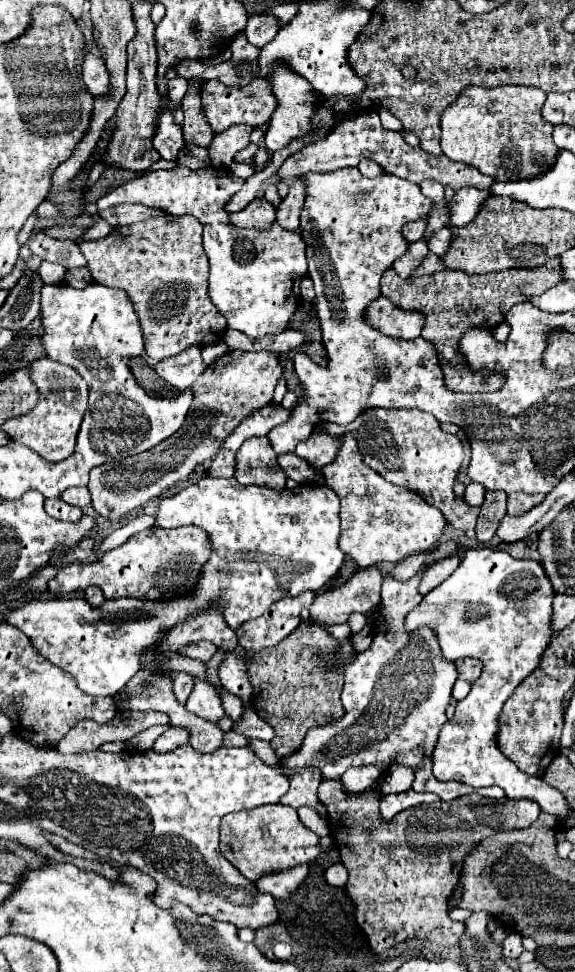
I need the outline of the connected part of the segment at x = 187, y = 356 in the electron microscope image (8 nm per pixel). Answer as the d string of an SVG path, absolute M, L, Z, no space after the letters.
M190 347L190 349L182 351L180 355L164 359L154 365L154 371L166 383L174 385L180 391L186 391L198 379L198 375L202 375L204 369L206 369L206 365L202 363L200 347Z

